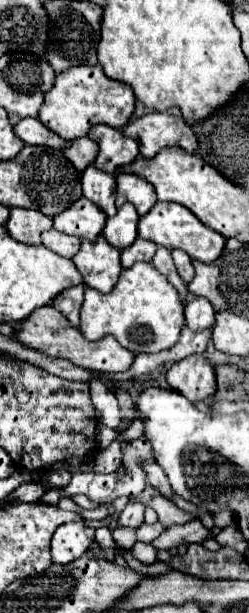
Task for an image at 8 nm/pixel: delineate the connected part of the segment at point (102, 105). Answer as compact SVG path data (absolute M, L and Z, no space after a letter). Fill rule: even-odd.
M98 64L76 66L70 70L64 70L62 74L56 74L56 82L46 92L38 118L46 124L46 128L56 132L64 140L76 140L86 136L90 126L96 126L96 124L122 128L134 114L134 102L136 98L130 86L108 78Z

